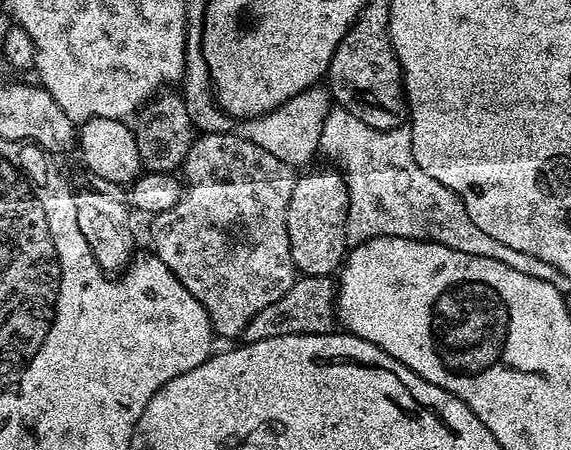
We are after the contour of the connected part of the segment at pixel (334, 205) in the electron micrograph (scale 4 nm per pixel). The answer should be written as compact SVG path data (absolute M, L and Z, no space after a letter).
M338 170L311 171L300 174L289 201L289 249L293 253L296 272L303 275L334 276L343 266L349 250L347 214L351 208L347 180Z

